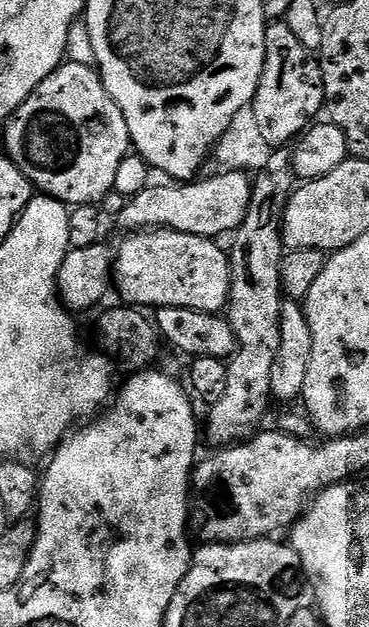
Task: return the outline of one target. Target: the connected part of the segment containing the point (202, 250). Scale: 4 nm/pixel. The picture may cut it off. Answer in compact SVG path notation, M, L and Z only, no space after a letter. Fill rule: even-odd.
M146 230L132 232L128 239L121 244L120 250L114 254L114 290L125 298L123 300L129 307L159 308L184 308L193 310L199 314L219 315L228 305L228 293L230 292L230 276L232 267L229 255L219 245L219 241L194 236L186 232L174 232L173 230Z

